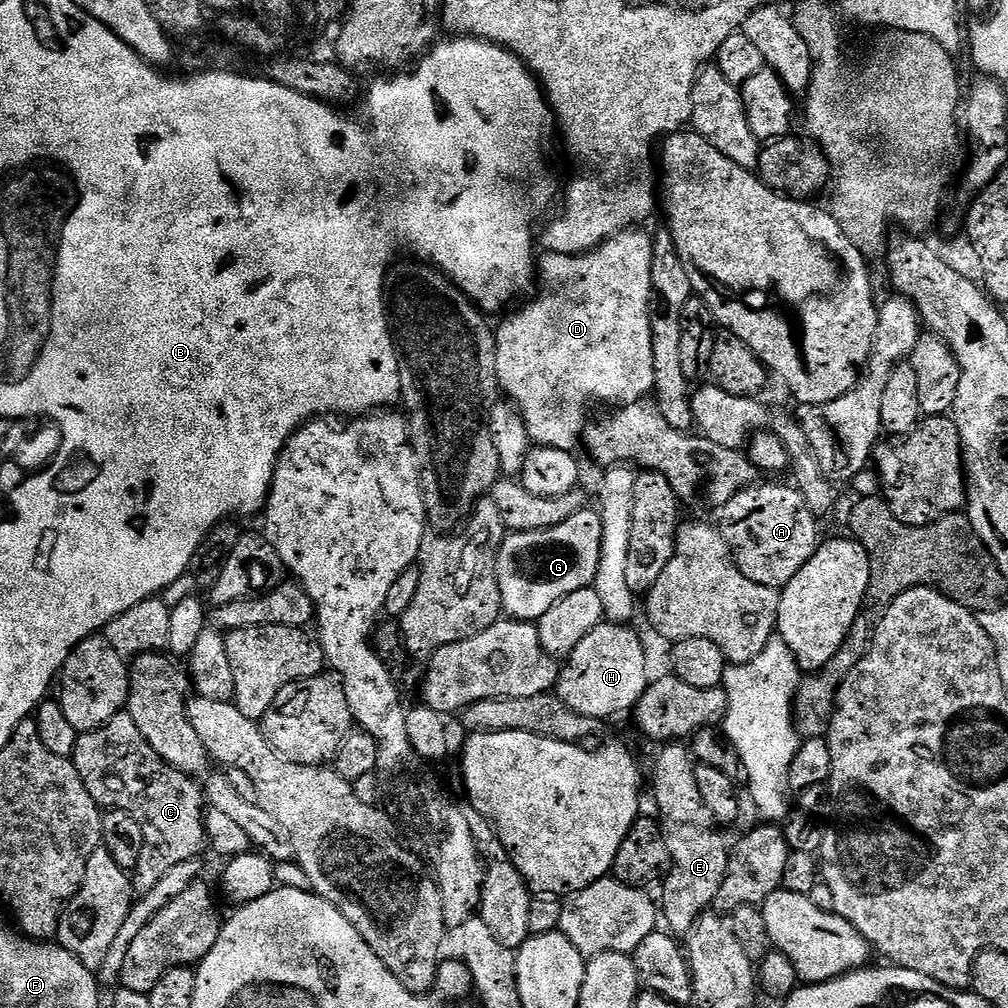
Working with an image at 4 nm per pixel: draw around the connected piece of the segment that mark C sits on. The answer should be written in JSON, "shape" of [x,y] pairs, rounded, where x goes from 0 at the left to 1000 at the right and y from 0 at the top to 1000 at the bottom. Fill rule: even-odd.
{"shape":[[[127,705],[109,712],[100,722],[78,727],[69,753],[85,784],[89,784],[89,792],[93,792],[100,803],[125,804],[125,808],[137,812],[143,838],[133,866],[133,877],[140,886],[151,882],[157,871],[177,859],[177,855],[203,848],[202,841],[204,845],[206,837],[202,822],[204,790],[199,779],[197,782],[191,771],[159,751],[157,744],[145,736]]]}

